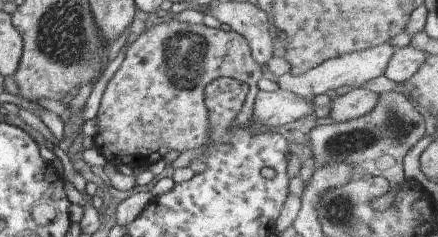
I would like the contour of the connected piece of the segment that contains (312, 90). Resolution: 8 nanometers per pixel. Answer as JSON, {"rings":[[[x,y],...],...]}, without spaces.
{"rings":[[[383,43],[379,46],[364,48],[361,52],[349,52],[349,54],[325,60],[325,62],[321,62],[321,64],[310,68],[307,72],[297,77],[293,76],[291,78],[288,73],[281,74],[276,79],[276,85],[283,92],[291,92],[301,96],[301,98],[305,98],[307,102],[311,102],[311,112],[314,113],[316,106],[313,99],[317,95],[330,94],[339,86],[347,86],[347,88],[353,86],[356,89],[363,86],[365,82],[383,75],[383,68],[385,68],[385,64],[387,64],[394,49],[389,44]]]}

